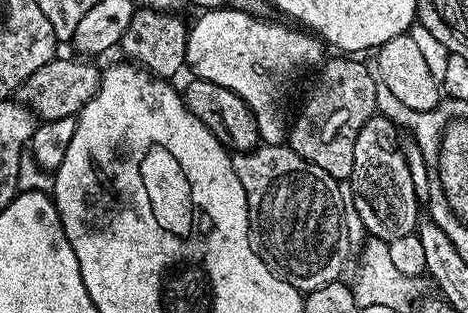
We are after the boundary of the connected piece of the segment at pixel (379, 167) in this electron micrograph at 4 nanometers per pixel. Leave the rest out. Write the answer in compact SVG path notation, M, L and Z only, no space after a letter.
M377 113L373 115L356 137L354 168L348 180L350 191L354 194L352 206L366 227L367 236L387 241L415 234L420 222L420 202L413 189L412 175L402 153L398 134L400 131L395 120Z

